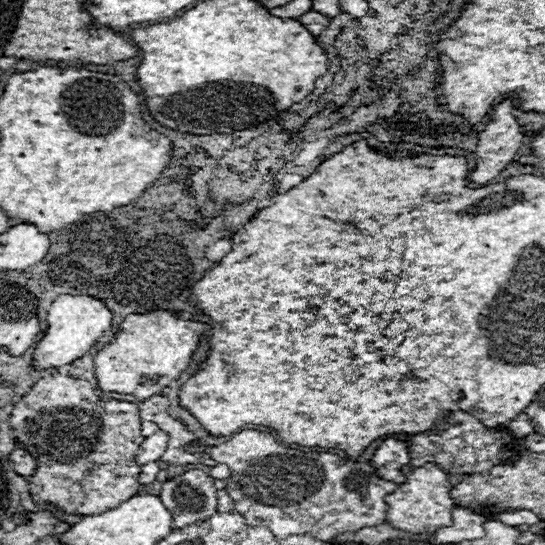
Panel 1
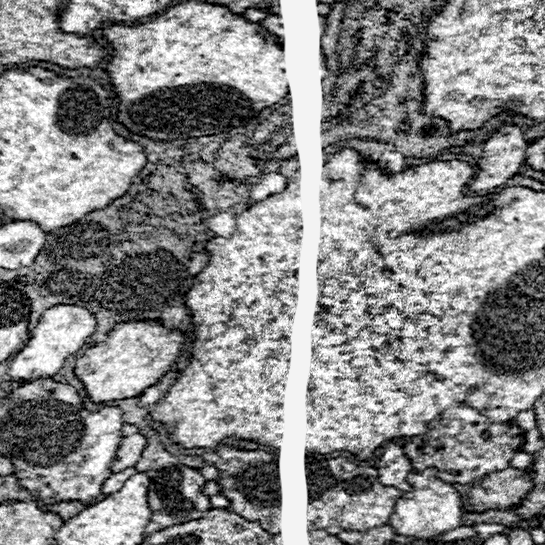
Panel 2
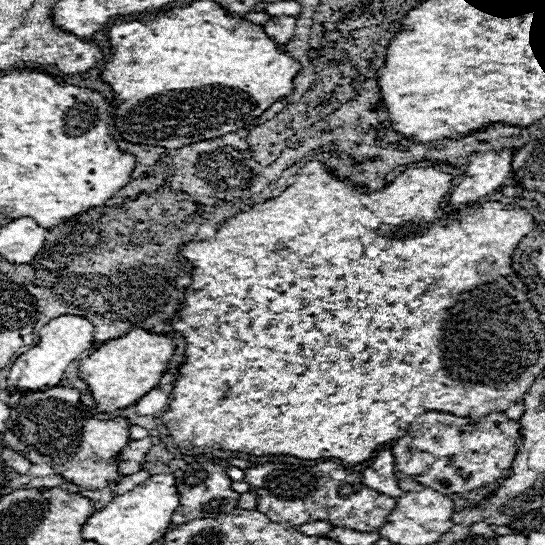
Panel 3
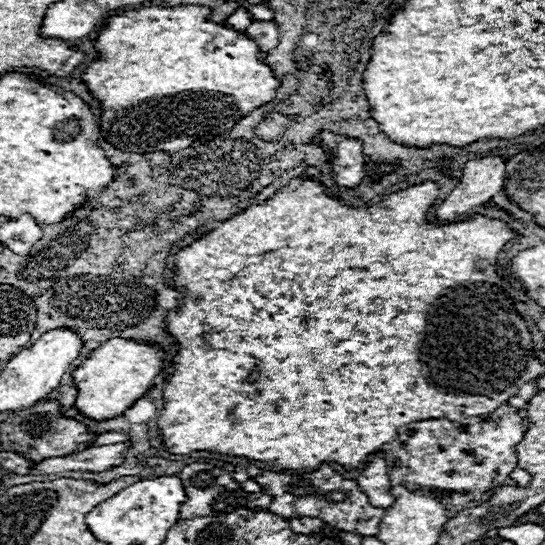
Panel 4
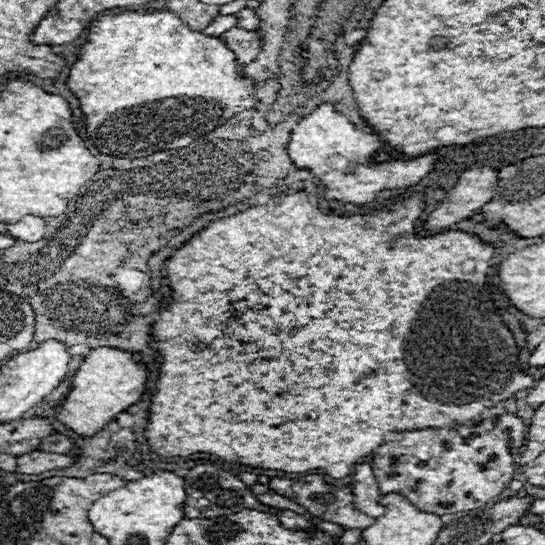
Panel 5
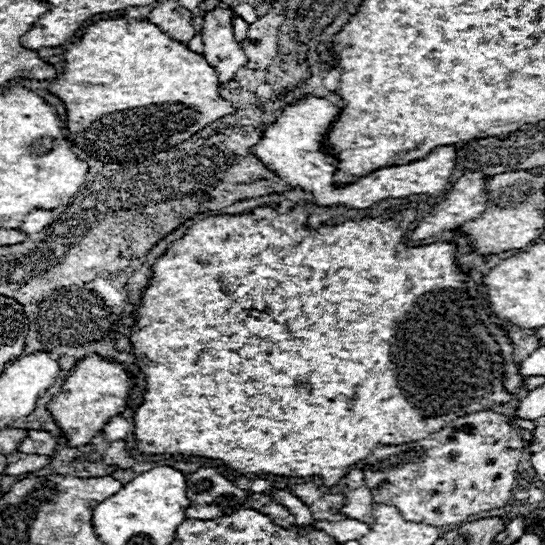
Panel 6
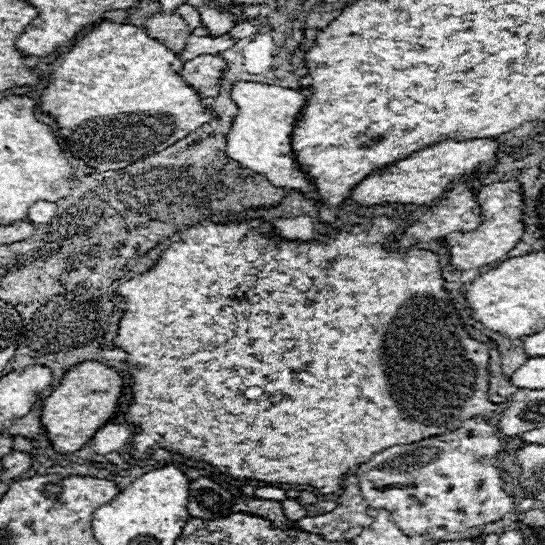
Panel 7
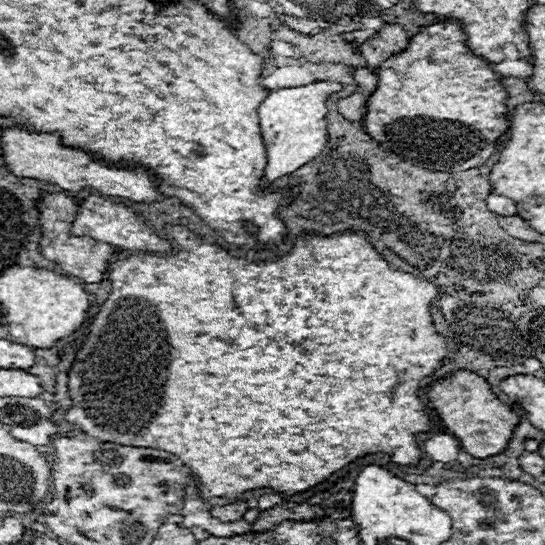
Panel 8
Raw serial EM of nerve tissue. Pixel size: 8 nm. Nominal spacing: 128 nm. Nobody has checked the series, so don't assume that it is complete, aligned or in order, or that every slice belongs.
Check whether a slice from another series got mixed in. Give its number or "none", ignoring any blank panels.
none

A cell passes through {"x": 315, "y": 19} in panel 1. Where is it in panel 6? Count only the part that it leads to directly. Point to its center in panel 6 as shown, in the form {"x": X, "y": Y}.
{"x": 225, "y": 52}

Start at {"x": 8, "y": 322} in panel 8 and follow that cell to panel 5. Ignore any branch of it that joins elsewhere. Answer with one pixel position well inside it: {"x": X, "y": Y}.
{"x": 544, "y": 281}

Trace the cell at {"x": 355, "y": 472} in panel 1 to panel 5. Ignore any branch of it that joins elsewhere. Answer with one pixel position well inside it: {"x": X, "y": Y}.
{"x": 336, "y": 504}

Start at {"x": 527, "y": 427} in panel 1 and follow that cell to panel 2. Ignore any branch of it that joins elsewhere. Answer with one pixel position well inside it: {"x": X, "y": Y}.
{"x": 526, "y": 420}

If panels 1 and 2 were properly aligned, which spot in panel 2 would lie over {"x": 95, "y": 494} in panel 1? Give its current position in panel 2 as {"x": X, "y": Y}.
{"x": 74, "y": 495}

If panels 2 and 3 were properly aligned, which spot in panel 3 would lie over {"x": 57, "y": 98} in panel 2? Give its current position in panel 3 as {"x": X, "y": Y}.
{"x": 67, "y": 98}

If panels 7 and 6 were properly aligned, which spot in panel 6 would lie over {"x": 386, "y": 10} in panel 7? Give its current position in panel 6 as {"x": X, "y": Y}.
{"x": 386, "y": 10}

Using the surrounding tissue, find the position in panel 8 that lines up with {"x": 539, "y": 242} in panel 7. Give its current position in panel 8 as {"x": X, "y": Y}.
{"x": 5, "y": 242}

